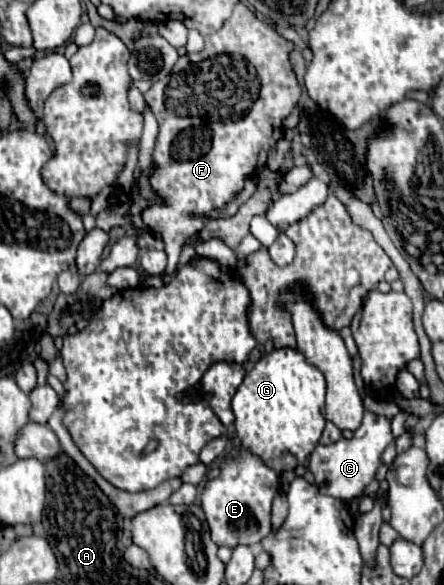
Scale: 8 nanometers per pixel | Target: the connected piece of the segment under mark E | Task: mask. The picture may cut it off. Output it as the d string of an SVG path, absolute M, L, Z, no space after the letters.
M234 447L222 461L220 475L206 483L202 491L202 509L206 513L212 541L218 547L236 545L258 545L270 529L270 507L278 493L280 477L276 471L268 469L256 455L248 453L244 447Z

